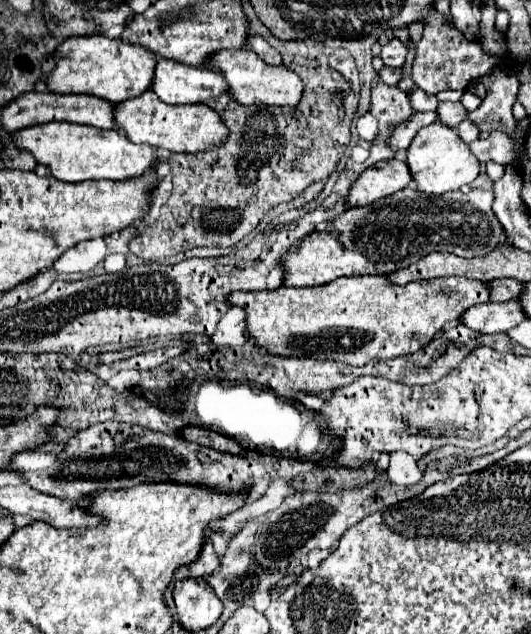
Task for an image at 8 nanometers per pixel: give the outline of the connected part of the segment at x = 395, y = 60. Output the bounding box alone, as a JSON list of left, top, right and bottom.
[379,39,407,67]

